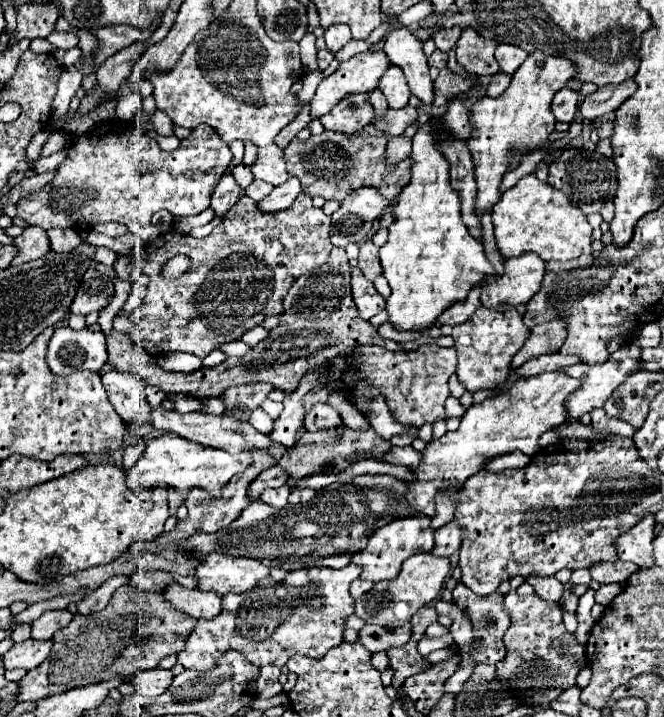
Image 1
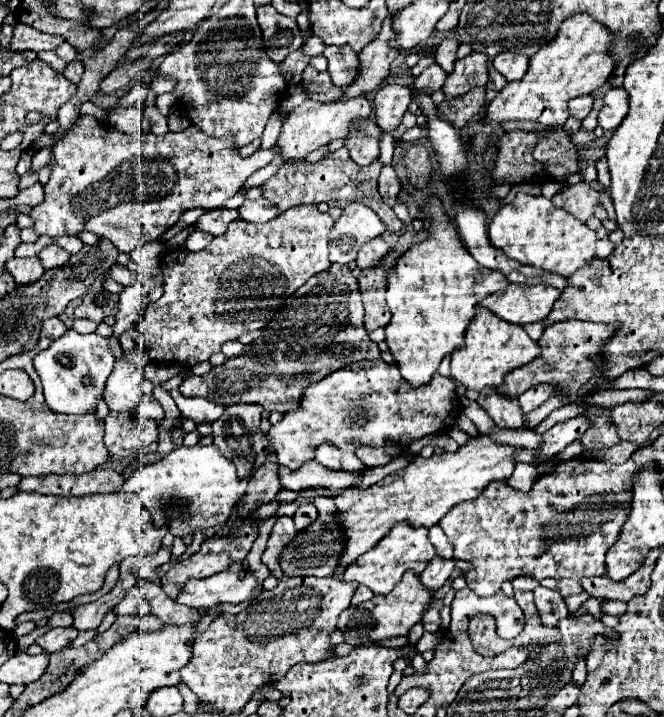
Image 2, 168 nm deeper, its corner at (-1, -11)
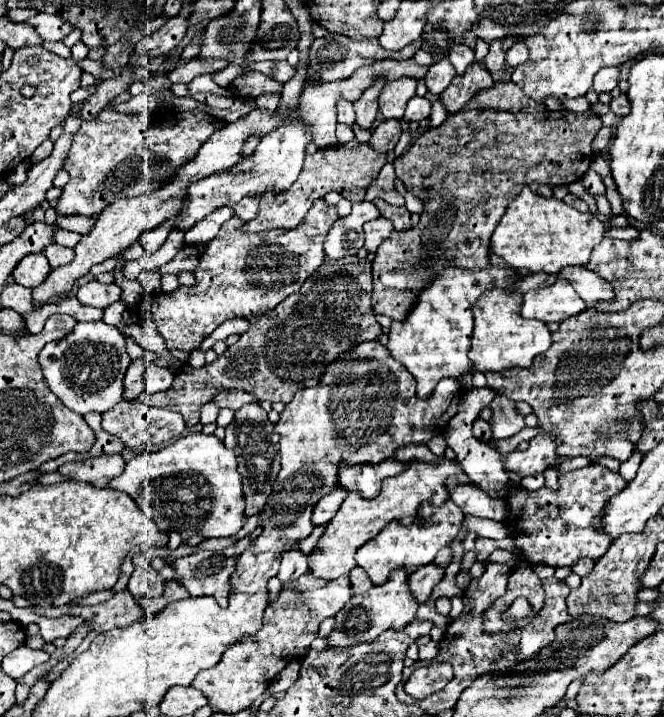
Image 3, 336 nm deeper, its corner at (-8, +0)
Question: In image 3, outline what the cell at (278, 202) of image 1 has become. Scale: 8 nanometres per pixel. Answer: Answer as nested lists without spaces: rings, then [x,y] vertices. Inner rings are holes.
[[[246,197],[238,203],[232,203],[230,209],[234,211],[236,217],[240,217],[242,221],[250,221],[252,217],[256,217],[258,213],[258,203],[260,203],[260,197]]]

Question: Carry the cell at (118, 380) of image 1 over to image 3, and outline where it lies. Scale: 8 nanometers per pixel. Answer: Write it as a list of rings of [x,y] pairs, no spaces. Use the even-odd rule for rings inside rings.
[[[136,359],[136,361],[130,363],[130,367],[126,371],[126,377],[124,377],[124,399],[128,399],[128,401],[138,399],[140,393],[144,391],[142,375],[144,375],[146,365],[148,365],[146,359]]]

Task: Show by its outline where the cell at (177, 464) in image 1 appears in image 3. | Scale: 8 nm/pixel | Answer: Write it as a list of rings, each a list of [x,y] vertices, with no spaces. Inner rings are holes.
[[[190,433],[186,437],[176,439],[172,445],[162,447],[158,451],[144,451],[132,457],[126,463],[126,469],[120,477],[110,481],[110,487],[116,491],[128,493],[138,507],[158,525],[160,531],[170,533],[178,531],[182,537],[200,535],[204,539],[218,539],[218,537],[232,537],[242,529],[246,523],[244,519],[244,497],[242,497],[242,481],[236,471],[236,455],[234,451],[226,449],[216,435],[204,433]]]

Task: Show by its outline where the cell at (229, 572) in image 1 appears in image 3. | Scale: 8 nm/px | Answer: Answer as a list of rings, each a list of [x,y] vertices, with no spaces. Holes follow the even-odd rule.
[[[220,569],[207,579],[190,579],[186,582],[186,589],[190,596],[212,596],[221,607],[228,606],[228,593],[230,593],[230,576]]]

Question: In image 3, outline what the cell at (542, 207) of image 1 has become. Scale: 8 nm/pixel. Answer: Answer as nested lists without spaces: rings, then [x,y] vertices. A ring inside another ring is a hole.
[[[524,187],[518,197],[508,205],[504,217],[496,225],[490,241],[494,255],[502,257],[510,269],[516,269],[520,277],[532,273],[558,273],[564,267],[588,265],[592,249],[604,239],[606,227],[592,213],[580,213],[574,207],[558,199],[544,199]]]

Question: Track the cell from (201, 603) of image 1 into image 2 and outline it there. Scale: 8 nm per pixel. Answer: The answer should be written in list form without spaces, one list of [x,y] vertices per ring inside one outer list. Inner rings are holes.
[[[139,580],[139,586],[147,594],[147,600],[151,604],[151,614],[161,618],[165,624],[175,624],[175,626],[185,626],[185,624],[195,624],[201,620],[201,612],[197,608],[181,606],[173,598],[169,598],[159,584]]]

